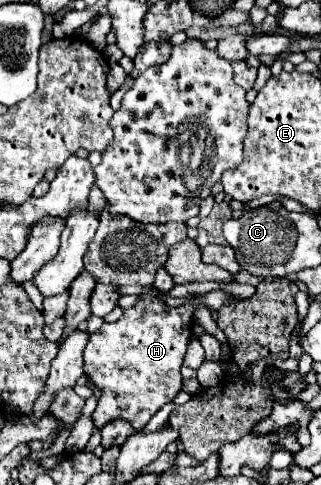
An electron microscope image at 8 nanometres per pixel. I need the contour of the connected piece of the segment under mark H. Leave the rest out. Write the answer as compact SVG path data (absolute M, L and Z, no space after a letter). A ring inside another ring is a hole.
M214 290L172 308L154 294L144 292L136 306L128 308L118 322L94 332L84 348L84 372L102 390L102 398L92 414L96 428L114 420L126 420L134 430L140 430L166 402L170 402L182 388L180 366L191 339L195 304L203 304L214 311L232 300L236 300L232 294Z

